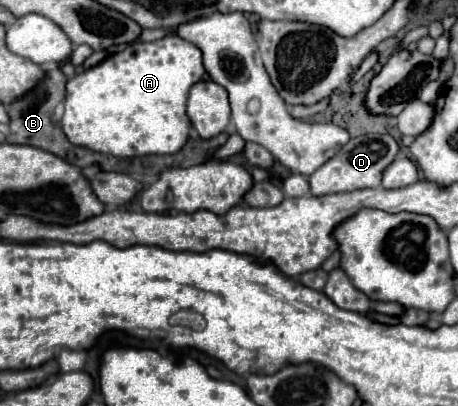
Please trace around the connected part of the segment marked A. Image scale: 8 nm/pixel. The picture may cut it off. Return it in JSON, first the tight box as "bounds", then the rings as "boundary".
{"bounds":[60,36,204,156],"boundary":[[[166,36],[156,42],[134,42],[122,52],[110,54],[98,66],[84,70],[66,84],[64,116],[60,126],[68,140],[76,146],[112,154],[112,156],[146,156],[146,154],[174,154],[188,138],[190,120],[186,116],[186,98],[194,82],[204,76],[202,50],[180,36]]]}

